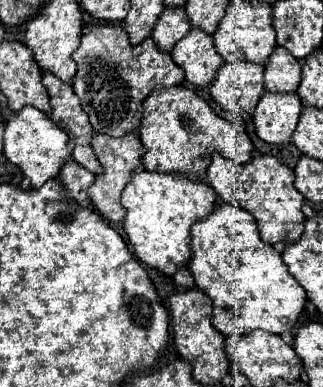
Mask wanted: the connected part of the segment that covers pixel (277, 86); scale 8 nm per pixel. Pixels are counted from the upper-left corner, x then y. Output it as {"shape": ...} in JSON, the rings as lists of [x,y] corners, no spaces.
{"shape":[[[276,46],[264,66],[264,86],[270,92],[292,92],[300,84],[300,62],[286,50]]]}

